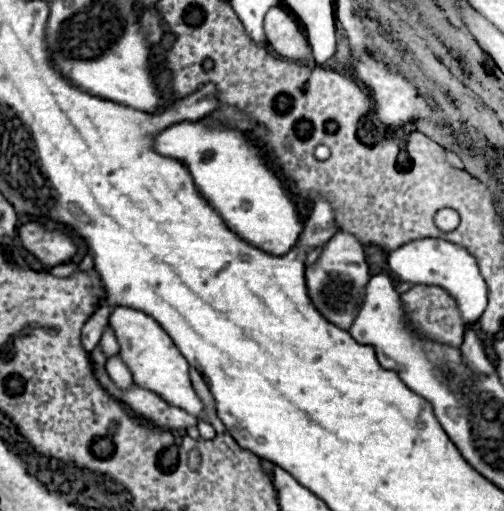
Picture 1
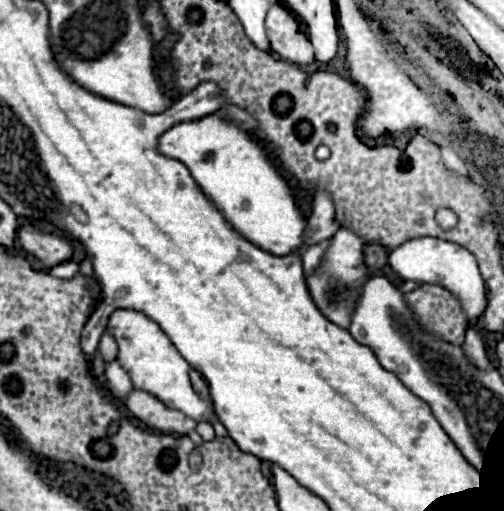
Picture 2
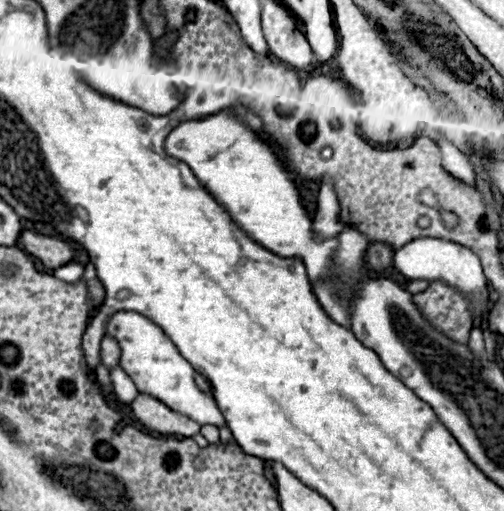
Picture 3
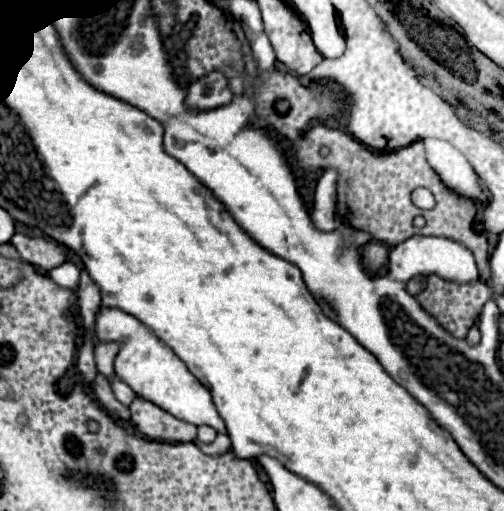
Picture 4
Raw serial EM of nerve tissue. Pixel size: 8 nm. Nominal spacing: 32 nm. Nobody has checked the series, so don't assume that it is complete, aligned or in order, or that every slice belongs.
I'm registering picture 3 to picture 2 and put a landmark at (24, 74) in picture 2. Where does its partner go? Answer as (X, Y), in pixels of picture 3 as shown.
(28, 74)

